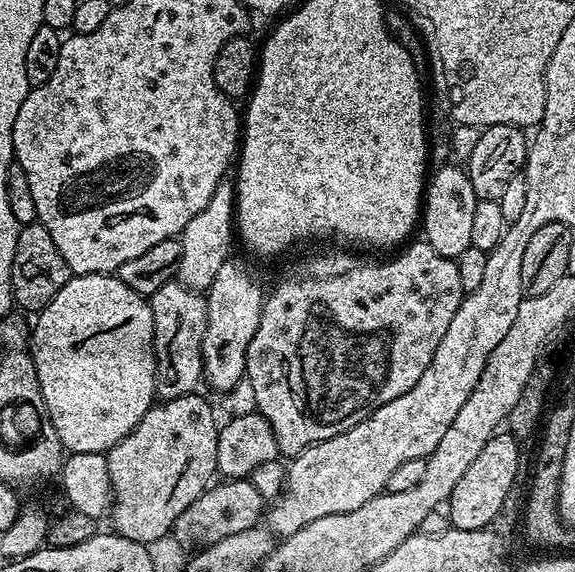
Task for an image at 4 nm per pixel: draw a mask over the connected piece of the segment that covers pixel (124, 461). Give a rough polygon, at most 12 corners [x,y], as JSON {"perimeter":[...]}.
{"perimeter":[[201,394],[154,403],[105,458],[112,531],[146,546],[218,475]]}

